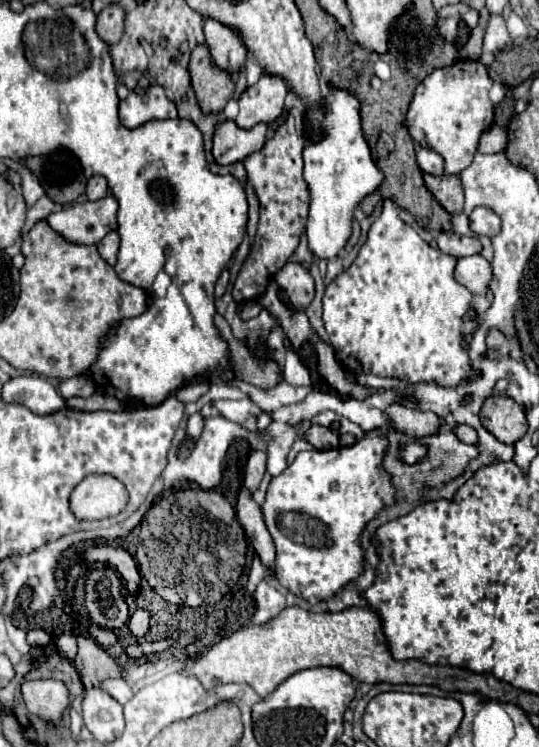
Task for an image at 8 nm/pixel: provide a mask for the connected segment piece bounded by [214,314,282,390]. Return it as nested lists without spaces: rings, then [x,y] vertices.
[[[215,314],[214,326],[218,328],[220,336],[228,342],[228,362],[234,378],[250,382],[260,390],[270,390],[278,382],[282,382],[282,368],[274,362],[256,360],[252,352],[232,336],[228,322],[220,314]]]

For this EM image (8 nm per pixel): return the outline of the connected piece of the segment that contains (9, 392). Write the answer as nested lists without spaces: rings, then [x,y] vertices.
[[[20,376],[8,380],[2,388],[2,400],[24,404],[38,414],[52,414],[66,406],[56,386],[40,376]]]

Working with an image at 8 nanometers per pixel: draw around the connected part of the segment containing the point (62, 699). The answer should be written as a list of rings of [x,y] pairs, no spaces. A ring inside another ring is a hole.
[[[34,680],[22,684],[22,696],[32,714],[56,724],[68,706],[68,690],[58,680]]]

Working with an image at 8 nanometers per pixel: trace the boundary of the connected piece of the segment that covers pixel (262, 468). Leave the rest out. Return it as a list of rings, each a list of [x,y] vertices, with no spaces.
[[[264,450],[250,452],[250,458],[246,464],[246,476],[244,476],[244,488],[246,490],[250,490],[250,492],[258,490],[258,486],[264,478],[264,472],[266,472],[266,462],[268,462],[268,456]]]

